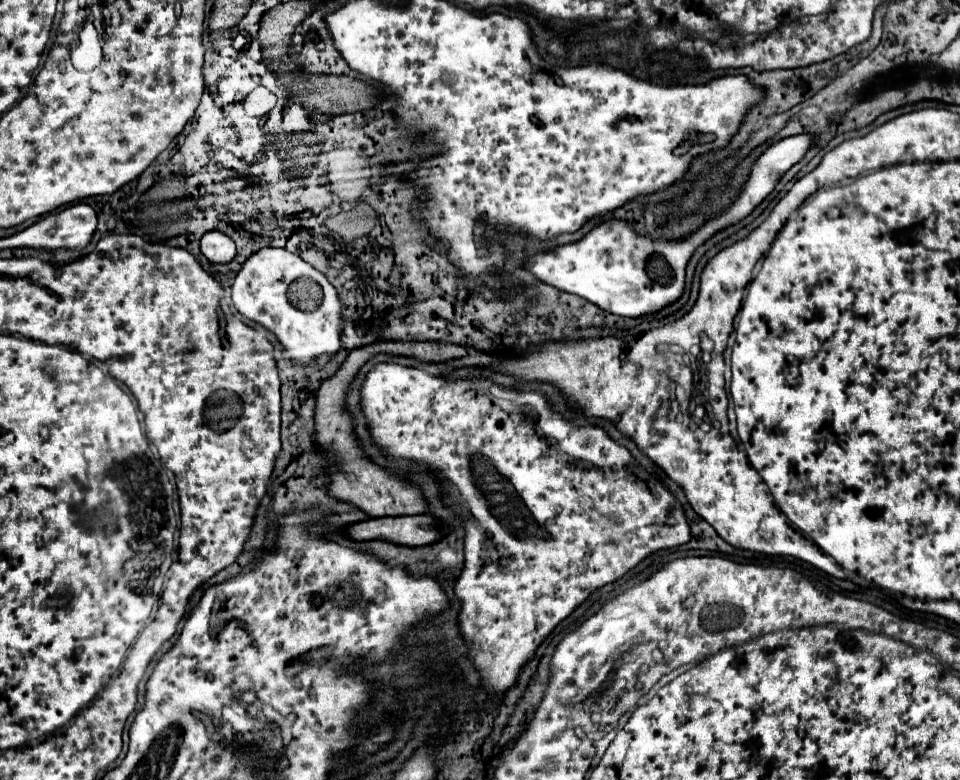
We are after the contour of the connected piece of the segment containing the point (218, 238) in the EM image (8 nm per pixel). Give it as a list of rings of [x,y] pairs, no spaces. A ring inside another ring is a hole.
[[[222,232],[204,234],[200,240],[200,250],[212,264],[228,264],[236,256],[234,242]]]

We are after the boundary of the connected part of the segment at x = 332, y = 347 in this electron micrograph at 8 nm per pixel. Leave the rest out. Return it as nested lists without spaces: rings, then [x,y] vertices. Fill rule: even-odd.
[[[262,248],[252,254],[232,284],[236,310],[268,328],[284,348],[284,358],[292,366],[326,366],[340,350],[342,304],[336,288],[314,266],[284,248]]]

